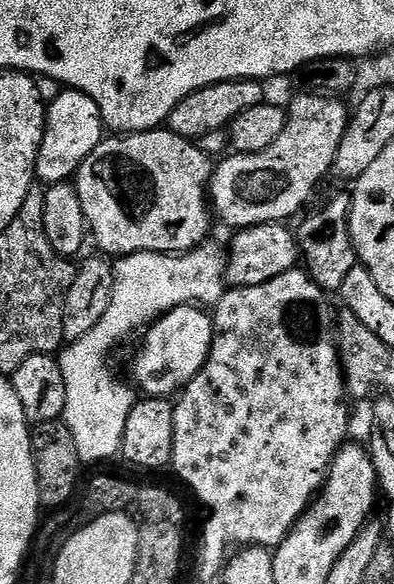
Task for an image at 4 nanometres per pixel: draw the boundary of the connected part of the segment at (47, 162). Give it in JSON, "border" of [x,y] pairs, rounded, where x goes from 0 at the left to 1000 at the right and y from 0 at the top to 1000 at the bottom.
{"border":[[[157,151],[150,170],[122,175],[114,190],[114,229],[94,260],[91,308],[107,318],[127,320],[193,305],[211,272],[251,252],[269,228],[272,216],[241,170],[198,152]]]}

